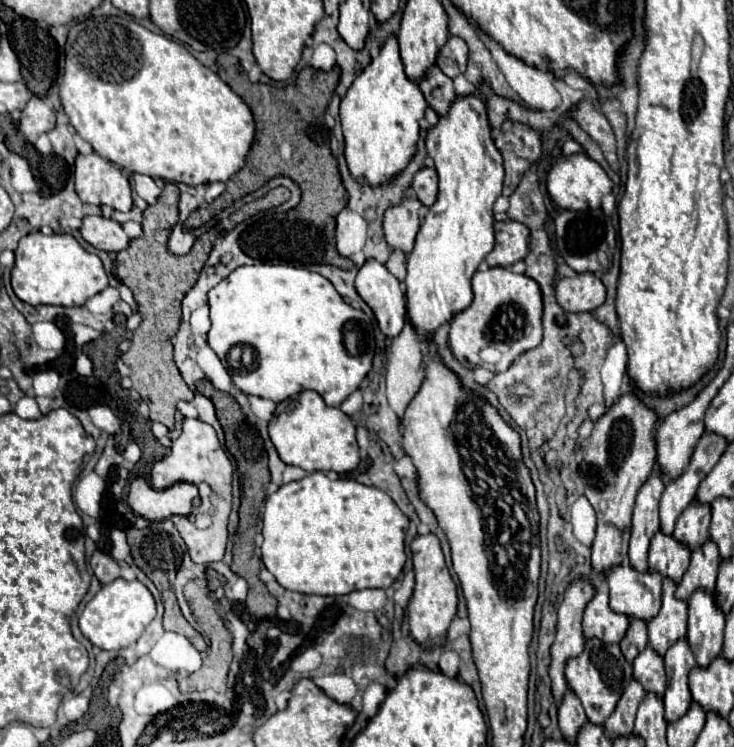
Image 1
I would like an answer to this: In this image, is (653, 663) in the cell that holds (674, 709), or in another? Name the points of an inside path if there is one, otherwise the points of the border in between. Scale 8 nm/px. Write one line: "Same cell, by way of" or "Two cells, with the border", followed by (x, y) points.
Two cells, with the border (663, 656), (665, 672), (667, 675), (667, 687), (663, 696)

